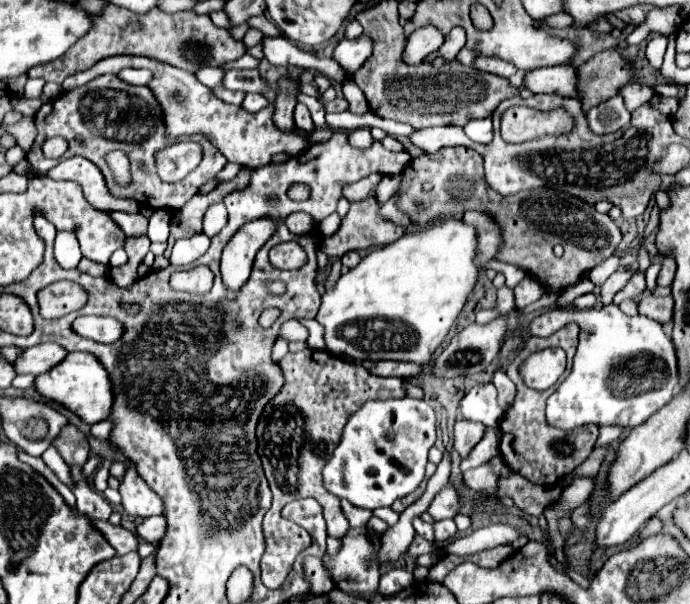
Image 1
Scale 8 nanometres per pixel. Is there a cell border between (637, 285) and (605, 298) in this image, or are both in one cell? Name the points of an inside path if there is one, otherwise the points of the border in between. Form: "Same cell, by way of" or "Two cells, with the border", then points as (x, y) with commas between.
Two cells, with the border (613, 303), (614, 296), (632, 279), (634, 273)

